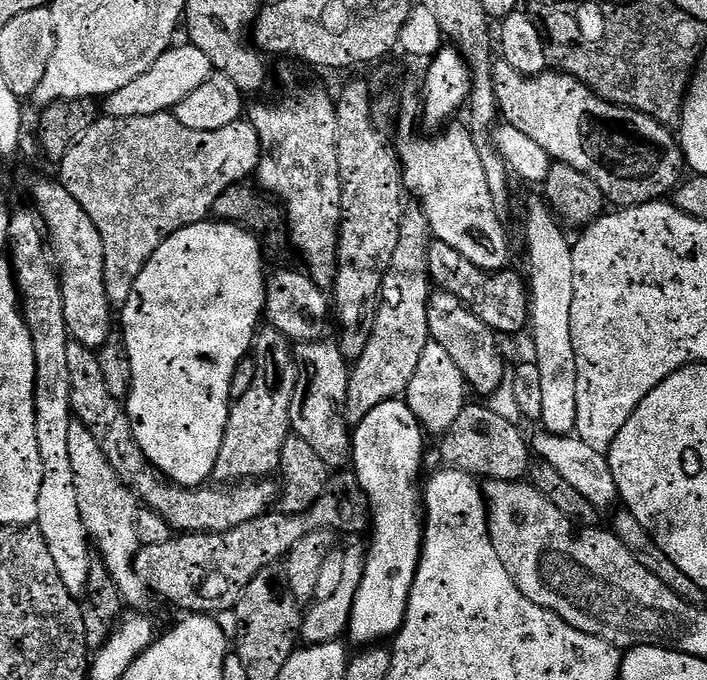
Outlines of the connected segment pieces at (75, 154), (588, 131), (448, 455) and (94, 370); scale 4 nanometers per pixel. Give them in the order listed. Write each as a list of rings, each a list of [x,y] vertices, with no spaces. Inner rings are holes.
[[[172,112],[146,114],[146,118],[104,116],[96,120],[94,126],[90,126],[90,130],[86,130],[86,134],[82,134],[82,138],[78,138],[78,142],[74,142],[74,146],[70,146],[70,154],[66,154],[66,158],[59,161],[60,176],[58,175],[58,180],[66,190],[70,190],[70,194],[74,194],[74,202],[78,202],[82,206],[82,210],[86,210],[86,214],[90,214],[90,222],[94,222],[94,226],[98,226],[98,234],[102,234],[102,246],[106,254],[106,294],[110,298],[110,302],[114,306],[123,306],[134,290],[134,282],[138,282],[138,274],[142,274],[142,270],[146,266],[146,262],[150,262],[154,250],[158,250],[158,246],[162,246],[162,242],[166,242],[166,238],[170,238],[170,234],[191,224],[201,224],[203,220],[209,219],[214,202],[218,202],[218,194],[222,194],[222,190],[226,190],[230,186],[247,181],[248,175],[251,172],[253,175],[259,169],[261,155],[258,134],[254,130],[254,126],[244,118],[235,120],[230,126],[222,126],[222,130],[189,130],[187,126],[182,126],[182,122],[178,122],[178,118]]]
[[[500,58],[493,63],[492,77],[503,123],[514,126],[514,130],[522,130],[526,138],[538,142],[538,146],[542,146],[555,163],[574,166],[574,170],[582,170],[586,178],[594,178],[609,205],[632,208],[636,204],[664,200],[667,192],[669,195],[681,183],[685,175],[683,172],[686,172],[684,152],[677,133],[669,125],[659,124],[654,117],[633,108],[611,104],[578,78],[559,70],[541,72],[538,76],[523,76],[517,68],[510,66],[510,62]]]
[[[465,403],[462,414],[458,414],[452,428],[443,433],[441,440],[444,440],[440,444],[441,465],[458,468],[485,481],[523,481],[534,464],[529,437],[520,433],[516,422],[502,418],[502,414],[494,414],[494,410],[487,403]]]
[[[72,342],[69,343],[66,350],[66,359],[68,369],[70,370],[70,402],[72,403],[73,417],[79,423],[84,424],[86,430],[90,430],[90,434],[94,434],[94,438],[98,442],[98,446],[102,446],[110,466],[114,466],[120,481],[127,488],[131,488],[132,493],[136,495],[136,499],[140,501],[141,505],[145,509],[162,514],[162,518],[166,518],[168,525],[177,533],[187,534],[189,532],[225,532],[226,530],[234,530],[238,526],[242,526],[242,522],[250,522],[254,518],[264,515],[265,512],[269,511],[277,503],[278,484],[272,478],[237,482],[231,485],[231,487],[215,486],[216,488],[212,488],[213,486],[180,488],[177,484],[172,483],[172,481],[165,480],[160,475],[160,471],[148,461],[146,454],[142,454],[142,450],[132,433],[132,420],[128,417],[127,407],[125,407],[121,400],[114,398],[110,394],[110,390],[106,390],[106,378],[102,375],[102,362],[99,355],[93,349]]]

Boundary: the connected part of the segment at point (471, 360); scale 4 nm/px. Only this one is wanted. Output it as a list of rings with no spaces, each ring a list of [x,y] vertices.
[[[433,291],[428,298],[428,334],[450,354],[450,358],[462,370],[464,383],[469,389],[481,392],[481,397],[491,397],[506,380],[504,356],[500,353],[498,334],[478,314],[468,309],[467,304],[449,292]]]

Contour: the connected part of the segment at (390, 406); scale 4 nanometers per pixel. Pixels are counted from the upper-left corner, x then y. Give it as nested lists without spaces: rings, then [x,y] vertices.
[[[400,398],[391,400],[390,402],[382,402],[382,406],[374,406],[374,410],[370,410],[370,414],[366,414],[366,418],[362,418],[355,425],[352,432],[352,459],[351,467],[356,473],[358,482],[362,486],[362,490],[368,495],[368,505],[372,507],[372,518],[370,521],[370,537],[372,536],[372,545],[367,545],[366,559],[364,562],[364,573],[362,574],[362,582],[358,586],[358,594],[354,598],[354,610],[350,614],[350,622],[348,623],[347,635],[352,636],[352,640],[356,646],[376,646],[381,642],[387,641],[389,638],[395,637],[404,625],[406,618],[406,610],[408,609],[408,599],[410,598],[410,590],[414,586],[414,578],[416,571],[420,565],[420,551],[424,548],[424,521],[425,513],[422,511],[422,488],[416,485],[420,480],[420,463],[424,460],[424,436],[425,429],[420,423],[420,419],[412,413],[410,406]]]

